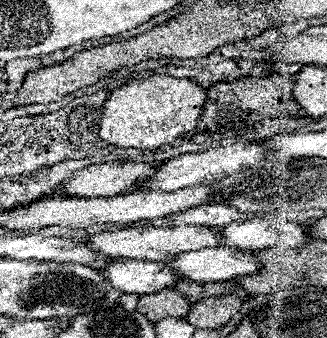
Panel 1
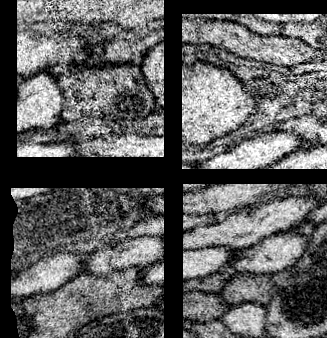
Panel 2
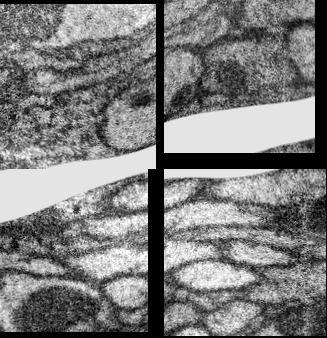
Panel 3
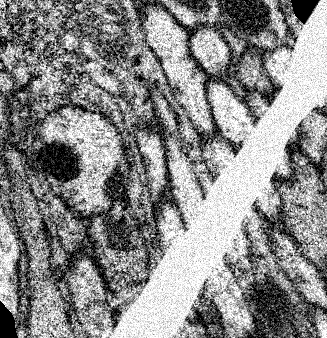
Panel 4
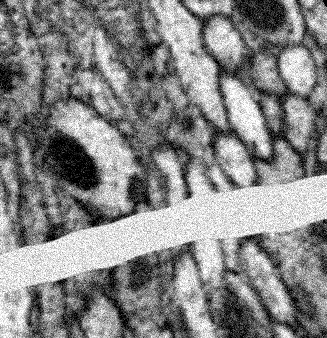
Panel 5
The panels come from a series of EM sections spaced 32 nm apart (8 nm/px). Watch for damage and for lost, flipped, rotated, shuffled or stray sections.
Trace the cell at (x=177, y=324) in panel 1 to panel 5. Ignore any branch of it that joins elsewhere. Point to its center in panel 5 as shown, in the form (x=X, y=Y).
(x=296, y=67)

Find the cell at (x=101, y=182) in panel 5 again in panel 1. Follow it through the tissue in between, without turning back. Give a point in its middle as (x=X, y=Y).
(x=147, y=114)

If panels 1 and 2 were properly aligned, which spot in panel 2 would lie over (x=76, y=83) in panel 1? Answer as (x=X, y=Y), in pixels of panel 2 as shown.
(x=255, y=54)

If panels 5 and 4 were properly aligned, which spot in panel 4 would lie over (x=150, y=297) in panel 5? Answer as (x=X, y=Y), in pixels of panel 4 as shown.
(x=133, y=262)

